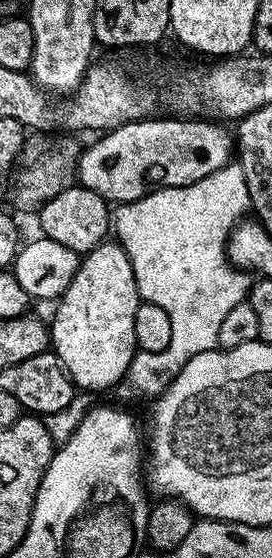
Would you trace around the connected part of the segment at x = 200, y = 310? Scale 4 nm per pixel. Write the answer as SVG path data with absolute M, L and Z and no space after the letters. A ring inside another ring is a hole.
M237 162L225 164L216 174L200 178L200 182L179 188L157 188L136 202L117 205L112 212L112 232L117 243L132 262L132 274L136 278L139 297L145 303L155 304L168 313L172 321L172 342L159 352L135 351L126 375L118 381L116 392L126 400L138 400L141 396L157 398L174 381L176 374L196 354L213 352L218 348L220 326L224 317L240 302L238 287L242 280L239 269L226 259L226 241L230 232L251 211L248 198L248 182L244 182L244 170Z

